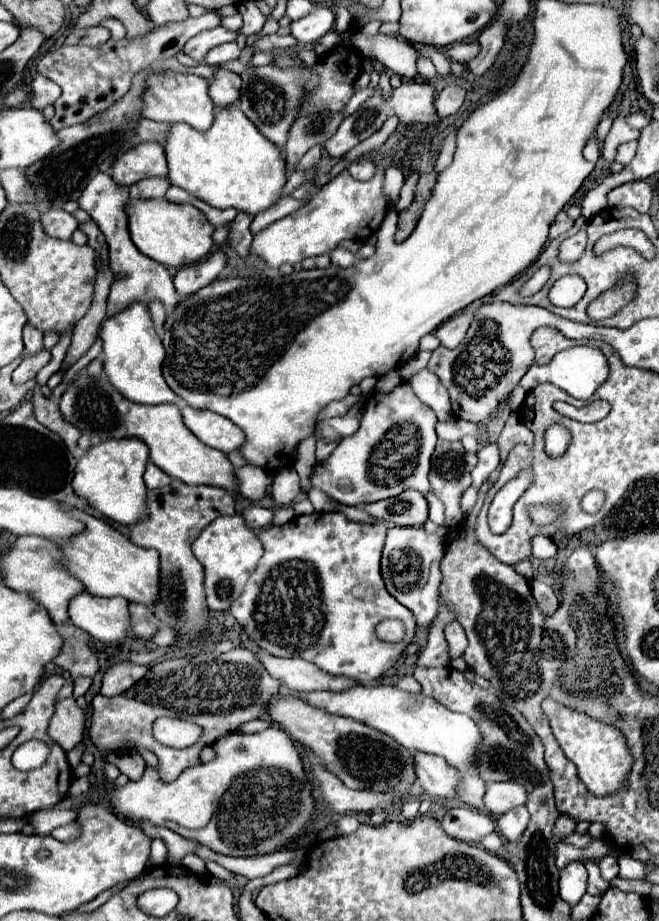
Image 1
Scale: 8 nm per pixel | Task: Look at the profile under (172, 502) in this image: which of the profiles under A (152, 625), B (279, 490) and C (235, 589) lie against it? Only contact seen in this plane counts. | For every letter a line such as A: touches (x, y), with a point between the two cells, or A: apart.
A: touches (156, 615)
B: apart
C: touches (200, 562)

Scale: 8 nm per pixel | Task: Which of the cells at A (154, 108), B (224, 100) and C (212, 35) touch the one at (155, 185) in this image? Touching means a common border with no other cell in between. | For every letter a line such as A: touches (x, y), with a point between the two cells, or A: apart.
A: apart
B: apart
C: apart

